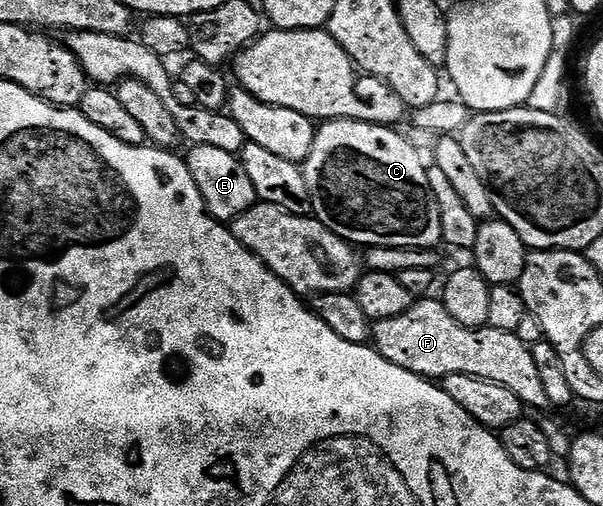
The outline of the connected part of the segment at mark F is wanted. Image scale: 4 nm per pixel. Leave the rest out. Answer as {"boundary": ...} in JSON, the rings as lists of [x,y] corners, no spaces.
{"boundary":[[[420,297],[412,302],[406,313],[398,313],[398,317],[386,317],[372,323],[371,342],[376,352],[386,361],[398,365],[398,369],[406,369],[410,373],[420,375],[429,381],[443,381],[454,373],[466,373],[470,377],[482,377],[486,381],[494,381],[498,385],[506,385],[506,389],[514,389],[524,402],[525,408],[544,409],[549,406],[546,388],[538,378],[538,369],[534,366],[531,346],[520,340],[514,331],[503,331],[493,327],[467,327],[458,325],[454,317],[446,309],[446,305],[433,297]]]}

